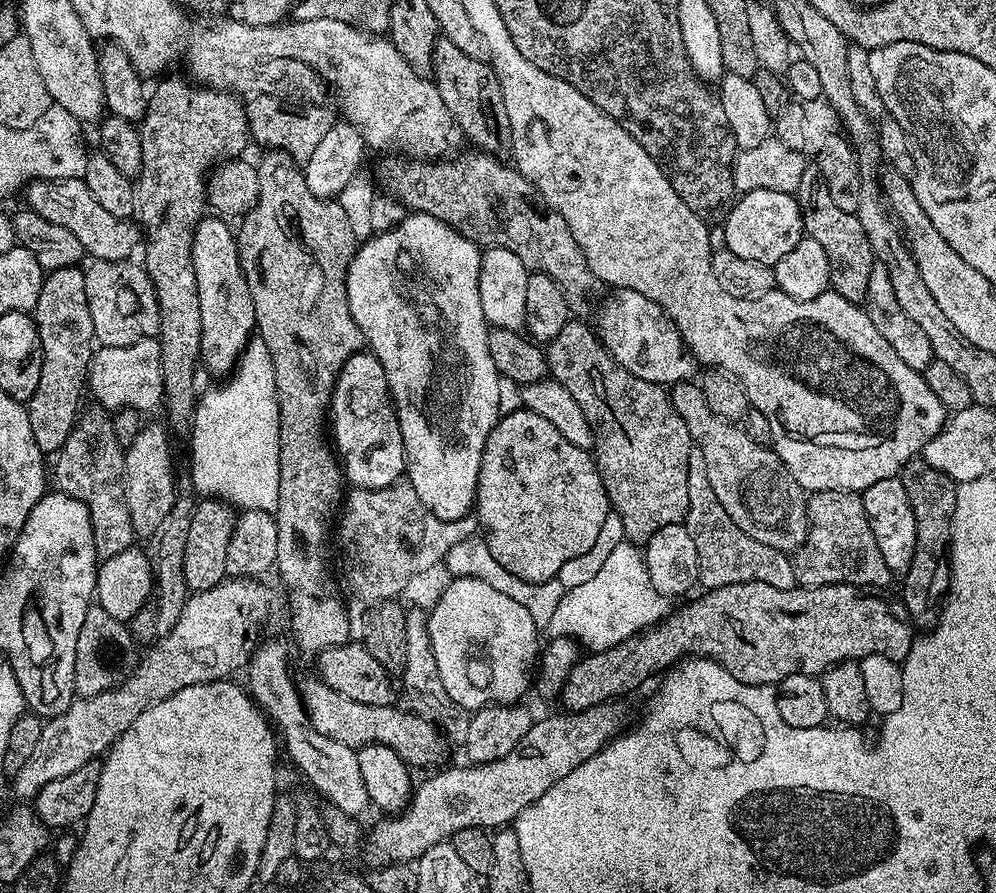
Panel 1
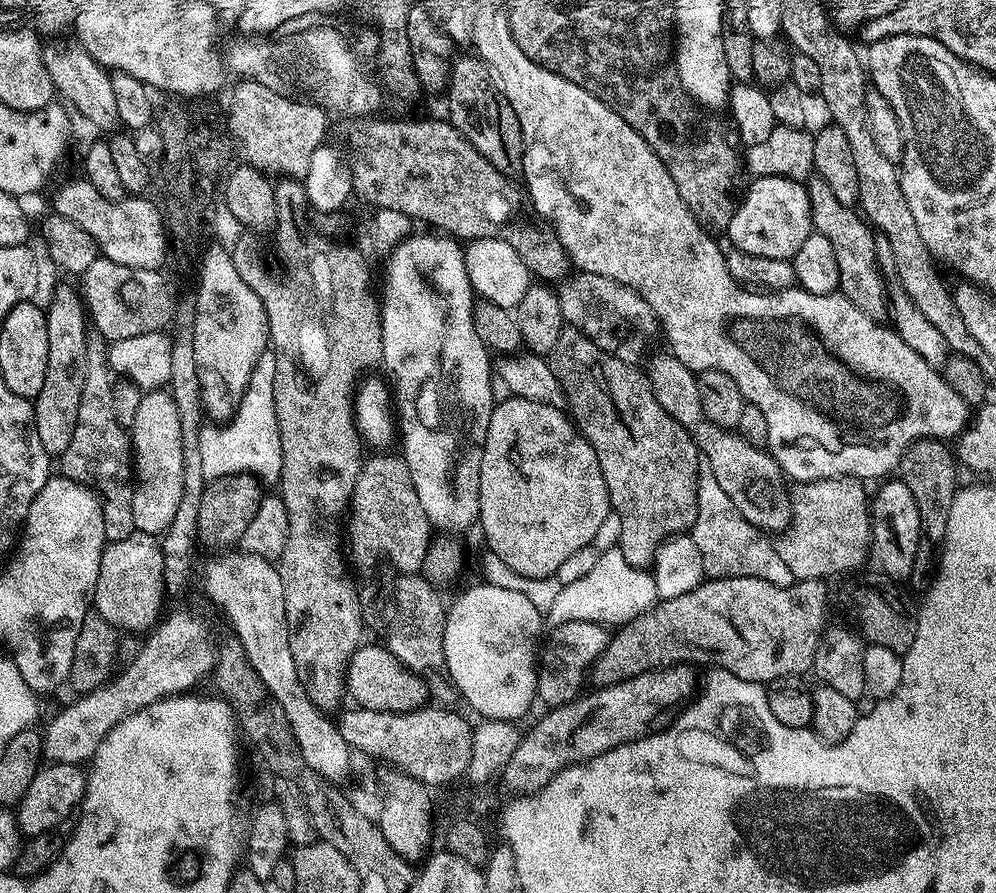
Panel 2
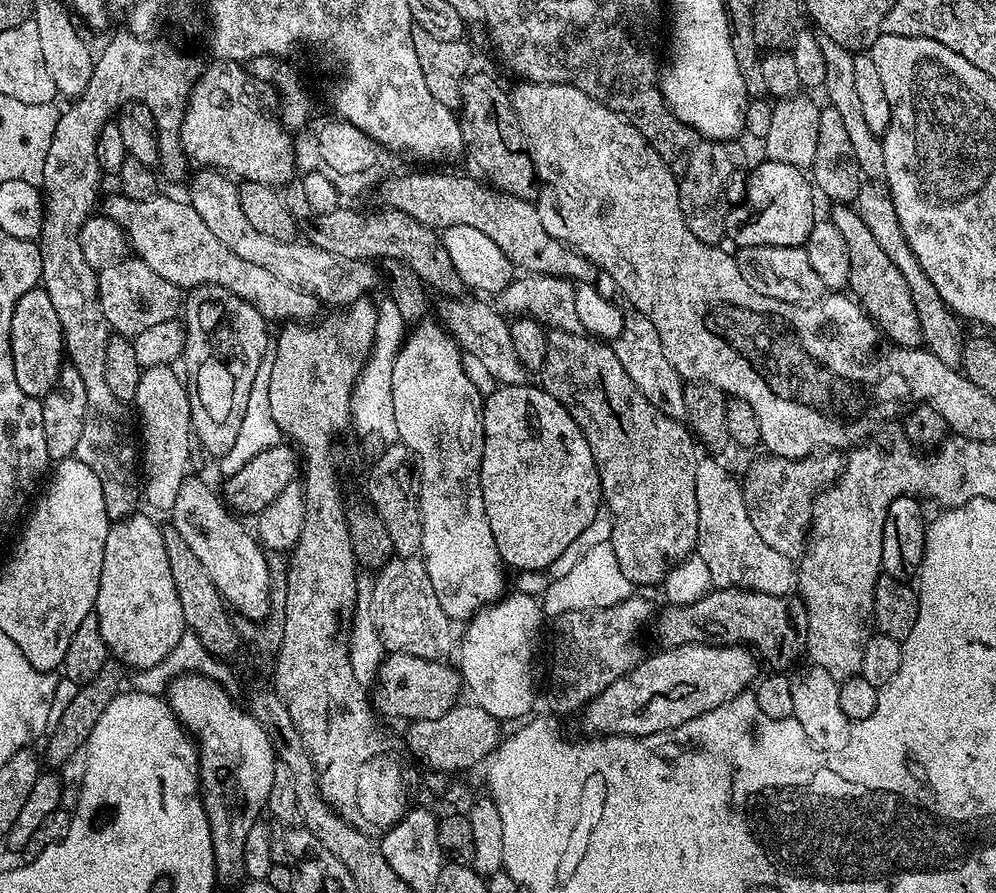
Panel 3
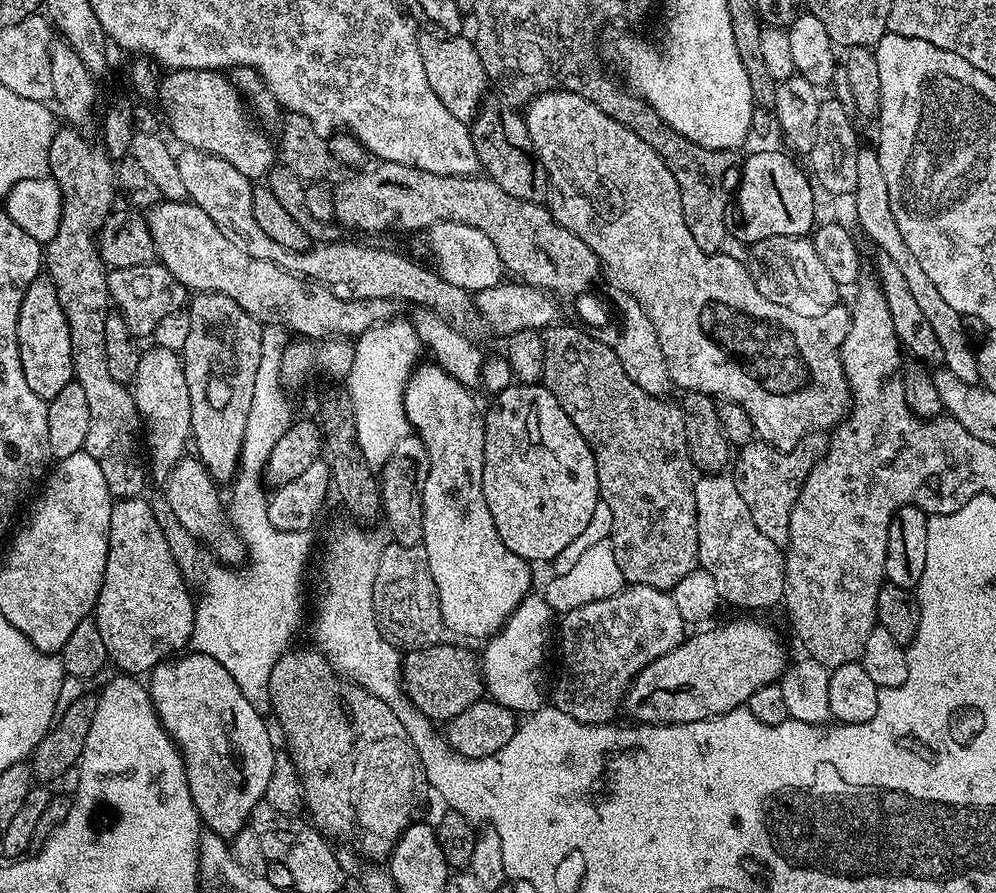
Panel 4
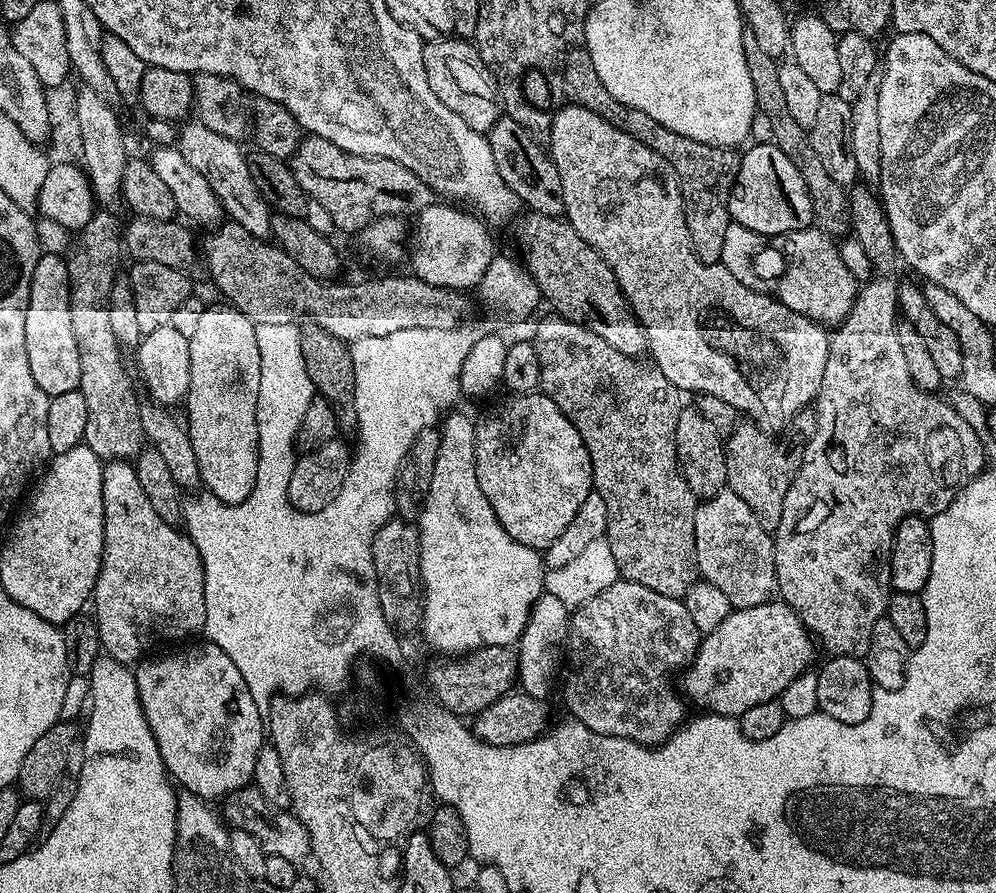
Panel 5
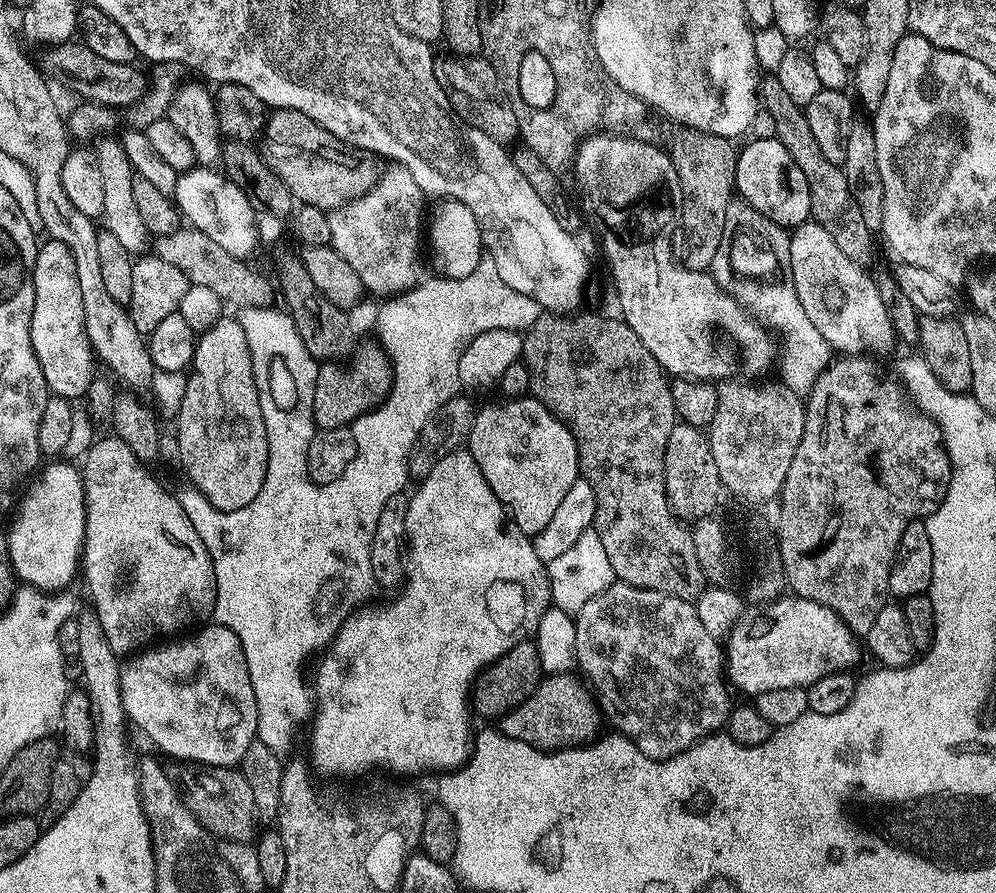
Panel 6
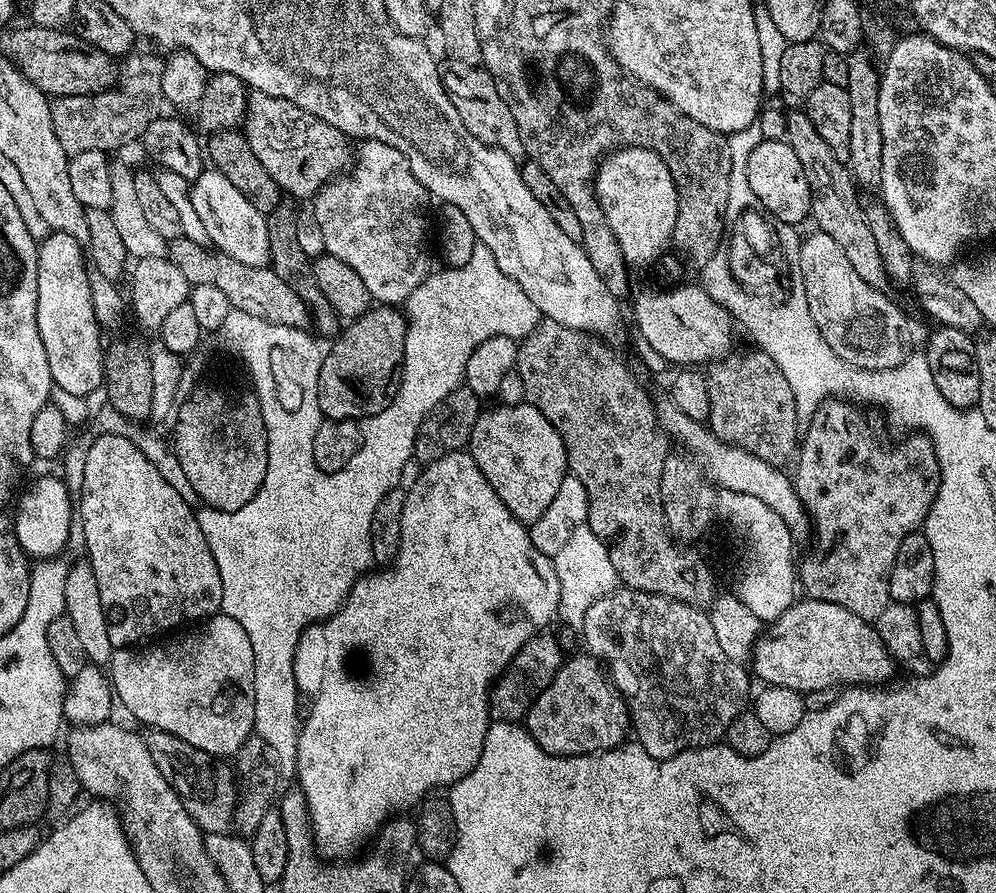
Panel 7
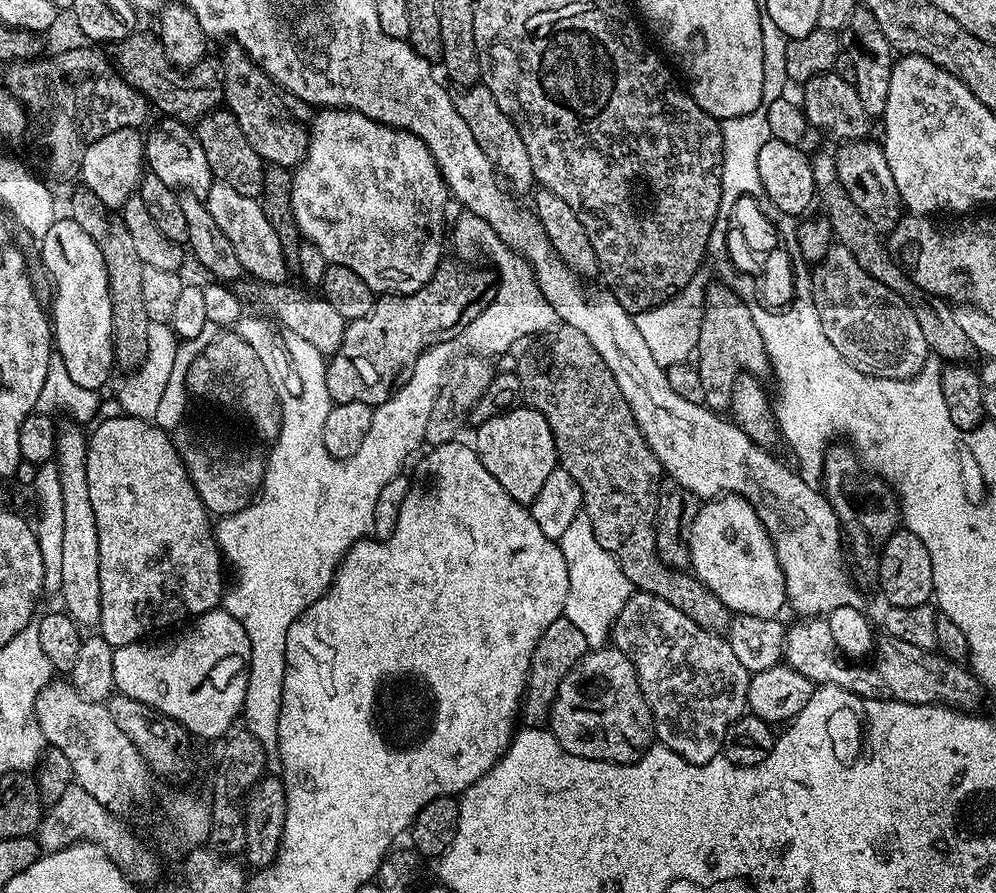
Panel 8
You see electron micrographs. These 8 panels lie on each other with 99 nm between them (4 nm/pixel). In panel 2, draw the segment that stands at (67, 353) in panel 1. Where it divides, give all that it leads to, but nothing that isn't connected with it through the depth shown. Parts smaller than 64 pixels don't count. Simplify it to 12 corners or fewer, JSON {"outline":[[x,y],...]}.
{"outline":[[81,297],[46,304],[46,382],[33,403],[42,450],[74,438],[89,329]]}

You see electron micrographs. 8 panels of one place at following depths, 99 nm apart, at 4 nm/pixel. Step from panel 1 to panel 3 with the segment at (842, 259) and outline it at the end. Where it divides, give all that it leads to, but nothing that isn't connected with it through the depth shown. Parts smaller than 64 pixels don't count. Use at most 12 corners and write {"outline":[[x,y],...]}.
{"outline":[[855,207],[830,213],[848,288],[897,348],[923,345],[901,272]]}

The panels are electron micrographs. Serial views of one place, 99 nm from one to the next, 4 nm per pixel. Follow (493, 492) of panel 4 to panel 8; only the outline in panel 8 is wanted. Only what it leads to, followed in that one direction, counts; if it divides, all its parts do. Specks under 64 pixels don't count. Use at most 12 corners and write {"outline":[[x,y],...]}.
{"outline":[[521,406],[475,429],[482,466],[531,505],[558,466],[550,422]]}

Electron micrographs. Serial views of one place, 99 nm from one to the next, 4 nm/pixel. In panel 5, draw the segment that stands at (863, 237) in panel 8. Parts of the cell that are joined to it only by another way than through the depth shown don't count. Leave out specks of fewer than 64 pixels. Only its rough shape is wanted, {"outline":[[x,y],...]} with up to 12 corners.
{"outline":[[744,33],[757,109],[772,143],[798,166],[815,223],[833,237],[850,228],[849,193],[814,151],[809,129],[784,109],[778,60]]}

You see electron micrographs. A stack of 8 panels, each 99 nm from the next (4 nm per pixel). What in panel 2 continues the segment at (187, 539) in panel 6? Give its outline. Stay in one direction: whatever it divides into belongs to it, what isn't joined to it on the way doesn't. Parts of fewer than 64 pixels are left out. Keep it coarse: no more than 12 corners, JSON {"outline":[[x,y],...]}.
{"outline":[[134,531],[105,543],[95,615],[121,633],[162,619],[163,550]]}

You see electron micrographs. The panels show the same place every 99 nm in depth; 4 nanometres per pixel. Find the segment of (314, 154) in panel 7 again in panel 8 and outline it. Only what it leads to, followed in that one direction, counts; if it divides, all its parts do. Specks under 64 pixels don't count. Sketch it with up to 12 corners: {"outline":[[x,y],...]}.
{"outline":[[239,44],[222,55],[224,104],[268,164],[308,154],[310,108]]}

